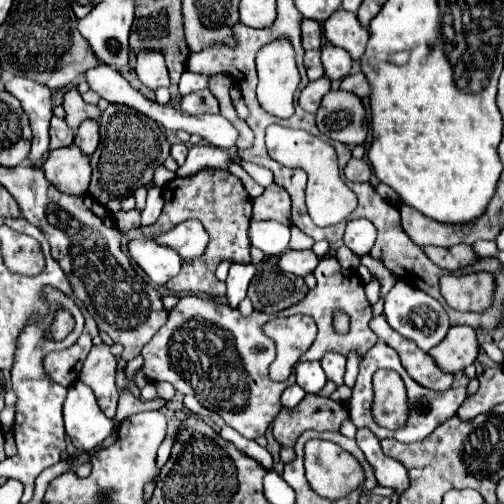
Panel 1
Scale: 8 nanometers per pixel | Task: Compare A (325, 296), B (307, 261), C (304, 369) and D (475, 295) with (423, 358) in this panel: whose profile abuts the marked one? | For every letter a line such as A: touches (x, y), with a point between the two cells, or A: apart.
A: touches (372, 330)
B: apart
C: apart
D: apart

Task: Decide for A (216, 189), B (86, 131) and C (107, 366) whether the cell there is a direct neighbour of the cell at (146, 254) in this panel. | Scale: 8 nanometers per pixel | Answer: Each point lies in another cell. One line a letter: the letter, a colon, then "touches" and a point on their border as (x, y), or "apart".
A: touches (176, 275)
B: apart
C: apart

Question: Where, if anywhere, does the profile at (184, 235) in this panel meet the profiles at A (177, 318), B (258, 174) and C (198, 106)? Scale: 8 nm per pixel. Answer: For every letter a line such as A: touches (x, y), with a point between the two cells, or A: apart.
A: apart
B: apart
C: apart

